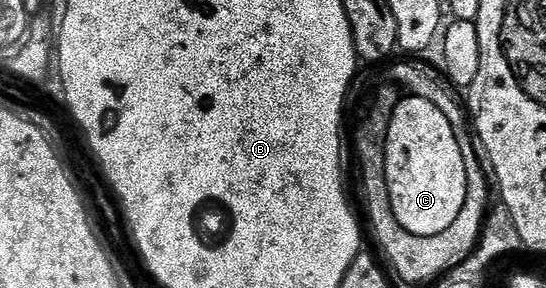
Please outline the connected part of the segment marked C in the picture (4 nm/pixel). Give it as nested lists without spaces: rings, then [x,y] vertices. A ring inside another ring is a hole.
[[[418,95],[402,98],[387,124],[386,181],[395,220],[399,221],[407,233],[415,233],[419,237],[435,237],[435,233],[443,233],[454,223],[455,217],[459,217],[459,209],[463,209],[463,201],[467,201],[467,165],[463,165],[463,153],[459,153],[455,129],[451,129],[447,117],[443,117],[443,113],[439,113],[431,101]]]

